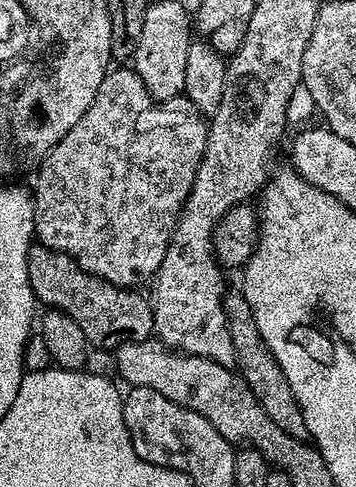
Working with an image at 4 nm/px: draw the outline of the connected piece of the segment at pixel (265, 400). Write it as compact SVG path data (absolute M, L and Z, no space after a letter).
M229 290L225 294L224 311L228 315L230 341L234 341L235 370L246 381L246 385L250 385L254 397L258 397L258 405L262 405L262 409L266 409L270 421L274 421L274 425L278 425L278 429L299 439L307 440L308 430L306 421L302 421L302 409L298 409L298 401L294 401L294 393L290 389L290 381L286 381L286 373L282 373L274 353L270 353L266 341L262 341L262 333L258 333L258 325L254 321L250 301L246 301L243 290Z

